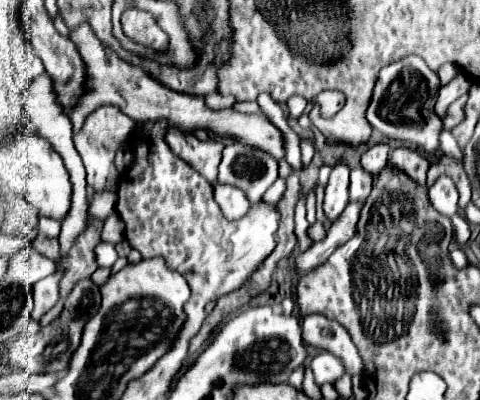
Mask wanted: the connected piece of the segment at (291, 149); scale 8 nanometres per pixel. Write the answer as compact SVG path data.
M292 142L292 144L286 146L286 162L288 162L294 170L302 170L302 168L304 168L304 166L302 166L302 160L300 160L300 148L298 148L296 142Z

